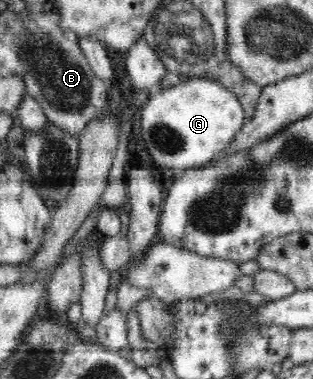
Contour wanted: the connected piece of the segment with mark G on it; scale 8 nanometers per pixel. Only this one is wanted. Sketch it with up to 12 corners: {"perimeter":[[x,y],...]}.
{"perimeter":[[183,78],[140,108],[157,166],[190,169],[245,124],[234,91]]}

